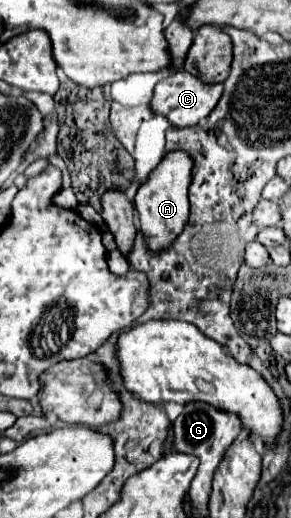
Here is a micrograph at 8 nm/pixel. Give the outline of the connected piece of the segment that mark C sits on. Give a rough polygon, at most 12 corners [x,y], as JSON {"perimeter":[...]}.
{"perimeter":[[186,71],[154,87],[150,109],[172,127],[198,125],[222,85]]}

